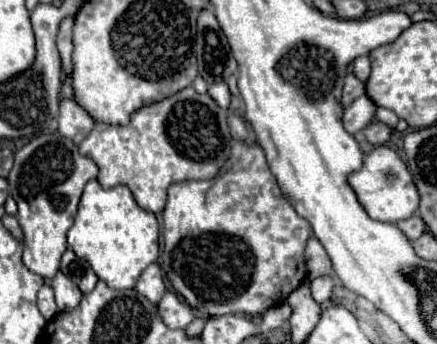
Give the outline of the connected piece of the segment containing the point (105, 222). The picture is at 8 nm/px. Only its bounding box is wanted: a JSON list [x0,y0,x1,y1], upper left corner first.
[69,179,159,289]

